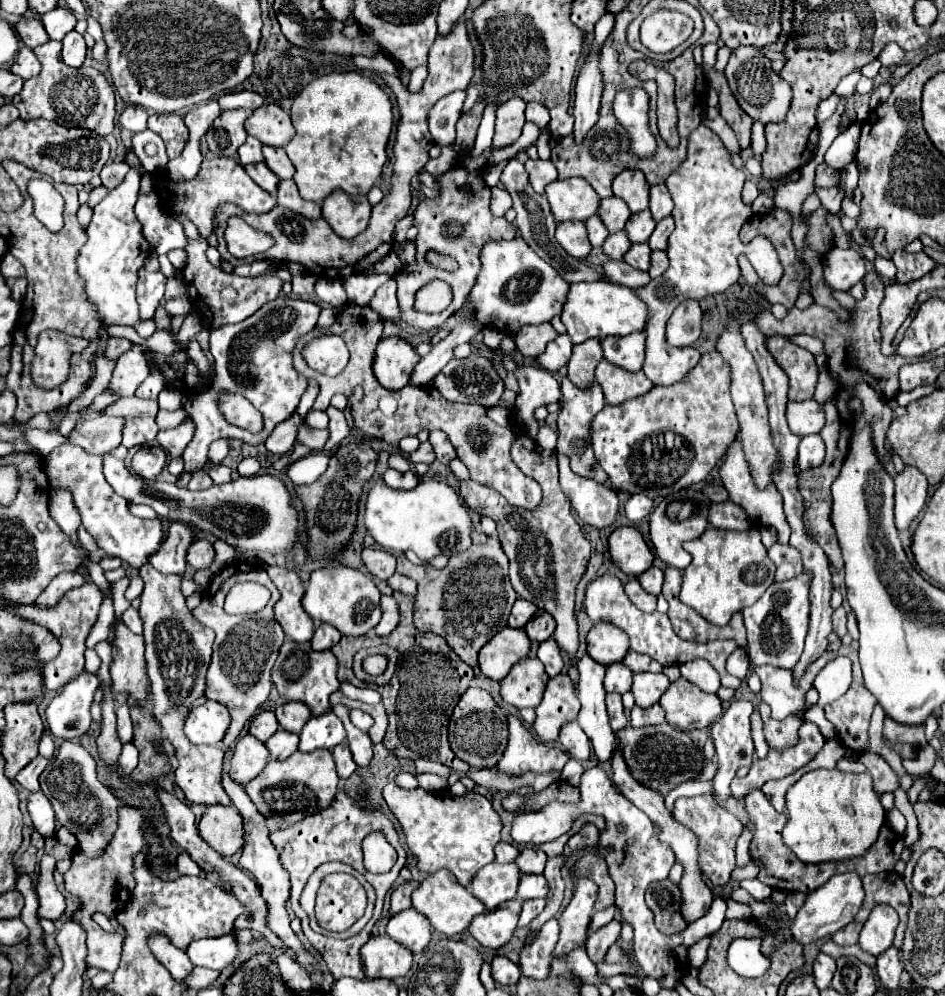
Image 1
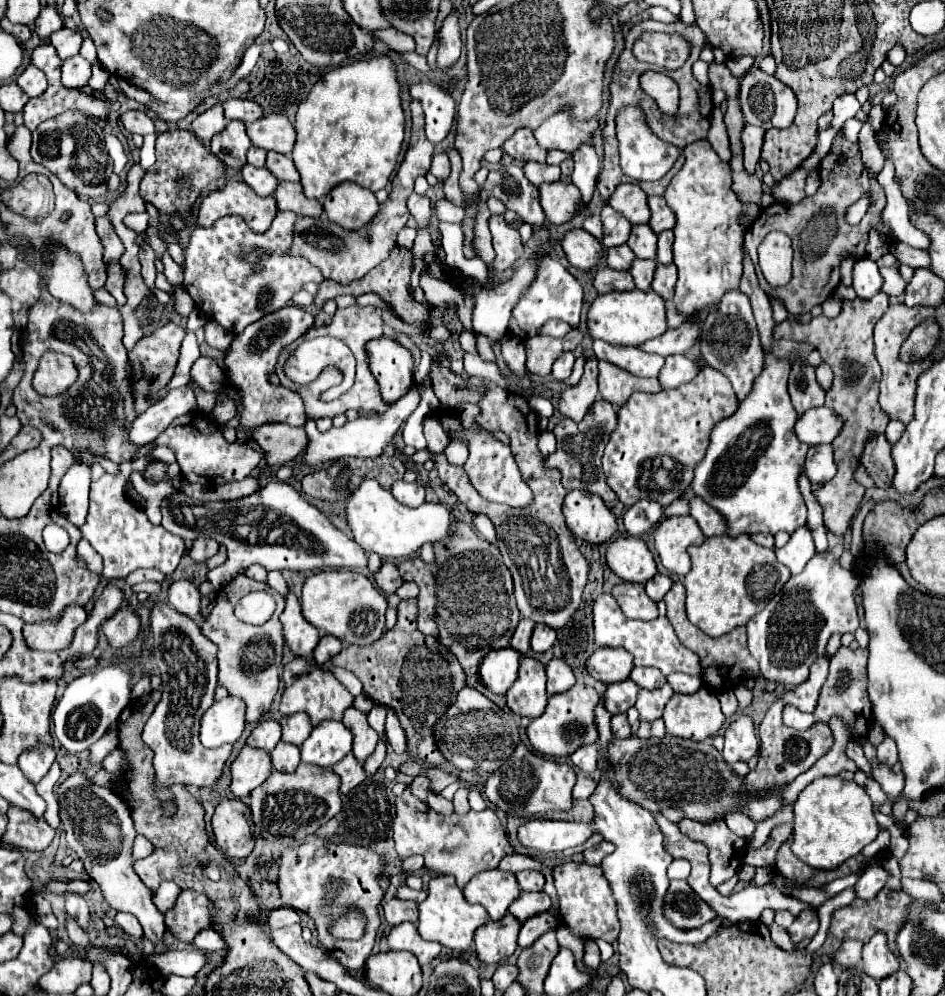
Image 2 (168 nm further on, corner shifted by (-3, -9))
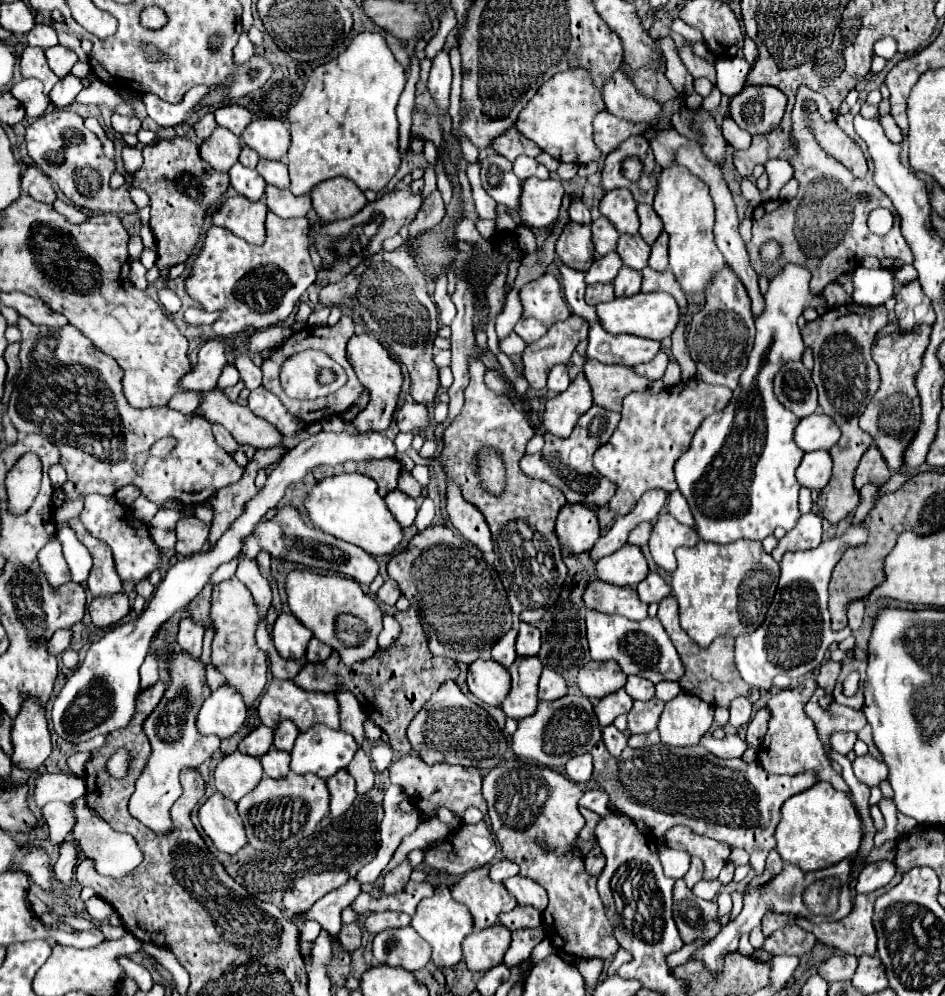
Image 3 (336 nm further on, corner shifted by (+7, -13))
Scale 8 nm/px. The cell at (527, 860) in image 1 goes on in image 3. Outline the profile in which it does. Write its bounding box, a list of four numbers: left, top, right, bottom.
[504,876,548,910]

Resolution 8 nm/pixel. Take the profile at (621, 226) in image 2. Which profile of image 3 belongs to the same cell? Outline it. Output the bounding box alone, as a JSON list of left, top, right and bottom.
[592,216,620,256]

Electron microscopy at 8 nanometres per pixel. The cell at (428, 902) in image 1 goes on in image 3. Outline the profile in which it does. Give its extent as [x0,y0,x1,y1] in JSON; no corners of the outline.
[412,884,474,966]

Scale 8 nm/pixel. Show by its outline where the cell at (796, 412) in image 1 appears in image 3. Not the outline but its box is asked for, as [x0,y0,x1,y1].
[794,414,840,452]

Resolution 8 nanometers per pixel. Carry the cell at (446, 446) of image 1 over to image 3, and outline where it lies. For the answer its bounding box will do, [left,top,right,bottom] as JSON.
[396,402,428,434]

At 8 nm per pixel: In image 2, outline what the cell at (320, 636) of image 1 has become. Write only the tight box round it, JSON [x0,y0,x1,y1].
[314,634,342,664]

